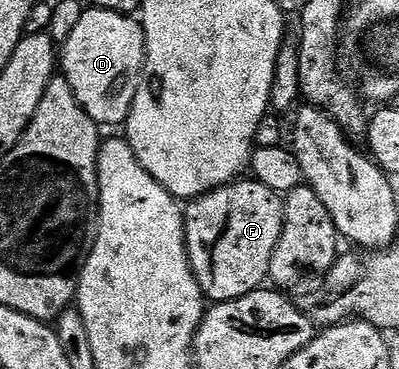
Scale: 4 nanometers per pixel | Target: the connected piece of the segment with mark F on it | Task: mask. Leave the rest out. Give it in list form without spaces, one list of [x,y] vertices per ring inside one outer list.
[[[239,179],[195,197],[185,206],[186,253],[203,294],[211,302],[235,301],[267,284],[272,251],[284,231],[282,203],[283,198],[272,187]]]

